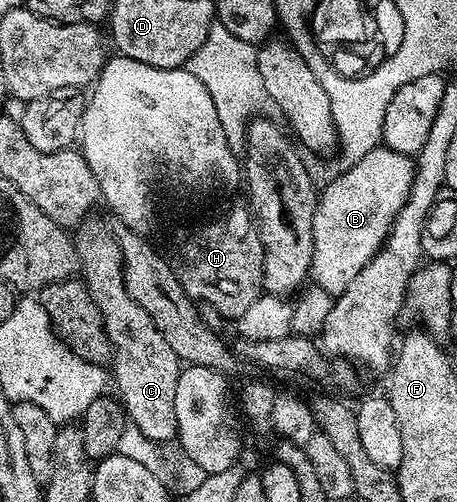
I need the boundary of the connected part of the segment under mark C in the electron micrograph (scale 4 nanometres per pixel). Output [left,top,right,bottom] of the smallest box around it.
[73,218,183,441]

